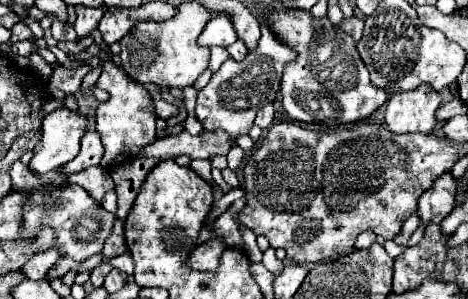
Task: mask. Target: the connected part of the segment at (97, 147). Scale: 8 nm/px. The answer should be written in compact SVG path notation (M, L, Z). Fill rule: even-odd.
M90 129L90 131L86 131L84 137L82 137L80 153L62 169L62 173L68 175L68 173L82 171L82 169L86 169L86 167L92 167L92 165L100 165L102 155L104 155L104 145L102 145L100 133L98 133L96 129Z

